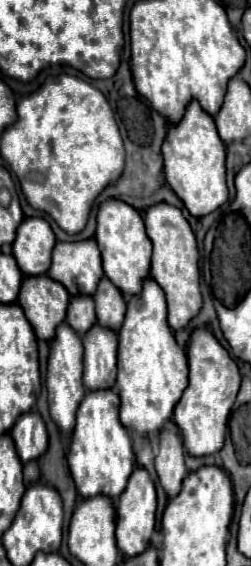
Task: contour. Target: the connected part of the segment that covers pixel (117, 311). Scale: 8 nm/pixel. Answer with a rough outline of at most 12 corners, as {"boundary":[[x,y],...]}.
{"boundary":[[107,277],[93,299],[97,323],[117,331],[125,317],[123,293]]}

